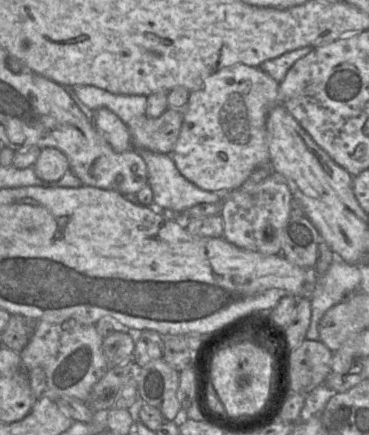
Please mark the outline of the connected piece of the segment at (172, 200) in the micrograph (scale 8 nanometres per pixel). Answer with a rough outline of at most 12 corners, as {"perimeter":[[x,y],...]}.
{"perimeter":[[137,149],[153,204],[183,212],[222,194],[188,181],[171,155]]}

